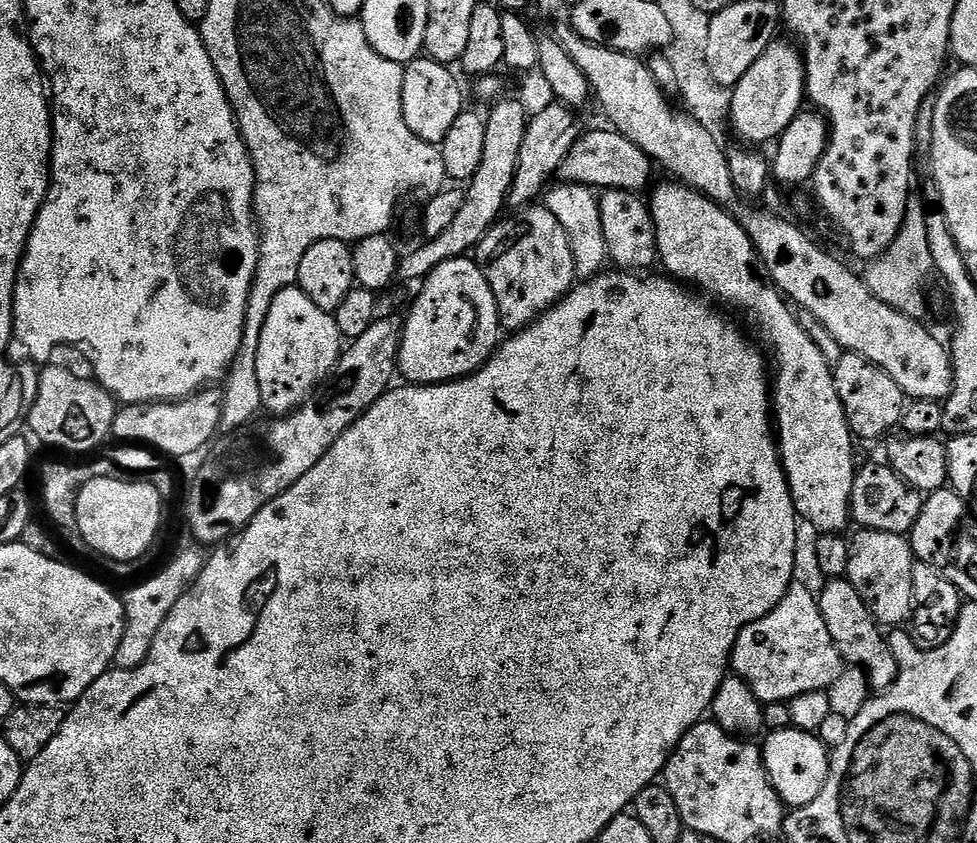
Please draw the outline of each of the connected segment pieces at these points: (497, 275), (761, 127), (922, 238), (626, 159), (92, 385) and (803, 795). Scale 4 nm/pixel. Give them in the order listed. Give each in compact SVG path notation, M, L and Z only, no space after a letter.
M536 207L521 208L513 211L513 216L498 219L474 252L496 299L500 327L509 333L520 331L548 311L572 291L578 280L566 230L548 207Z
M783 38L773 40L766 50L762 50L758 62L754 62L754 66L750 66L736 87L731 89L732 104L728 110L730 128L732 126L745 140L741 140L745 145L775 141L805 107L804 58L801 49L792 44L787 44Z
M912 194L908 197L906 206L906 218L890 246L881 256L875 256L863 265L862 279L865 286L886 306L906 314L910 318L923 321L928 312L928 300L924 297L924 287L928 284L928 275L933 275L934 269L930 258L930 246L934 242L934 236L928 233L928 209L925 200L920 194Z
M615 130L607 131L588 132L581 140L580 137L573 139L572 147L560 163L559 179L566 184L584 184L593 190L620 188L623 192L643 193L643 188L649 187L654 161L638 150L630 138Z
M51 364L44 366L49 368L39 369L38 394L26 417L27 427L32 427L33 434L52 448L65 448L68 452L88 452L112 436L112 423L118 411L117 401L95 379L87 380L86 377L79 376L78 373L71 372L60 364Z
M793 726L768 732L765 737L764 744L762 743L764 769L785 809L795 810L810 806L810 802L814 802L814 798L822 794L822 786L826 786L830 748L819 740L819 735Z

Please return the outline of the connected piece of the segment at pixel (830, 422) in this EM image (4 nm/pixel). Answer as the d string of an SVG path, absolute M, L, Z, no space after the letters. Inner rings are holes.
M668 183L672 184L660 184L656 189L651 189L653 192L650 211L652 226L656 231L656 255L659 263L664 263L664 268L668 271L665 273L669 277L685 285L693 284L688 285L693 289L701 288L696 290L713 301L721 300L732 308L741 308L744 311L745 318L760 335L759 343L766 352L768 347L767 355L774 369L774 379L770 384L770 404L774 409L774 435L780 453L780 465L784 467L788 479L796 515L803 523L805 520L810 527L817 528L817 533L843 533L844 527L852 520L852 491L858 463L856 464L856 456L852 453L854 437L846 422L846 414L842 410L842 398L838 398L838 390L834 386L833 365L830 360L828 364L823 350L812 341L811 334L796 321L797 313L790 307L789 301L762 275L760 256L756 252L756 247L731 211L715 204L710 197L695 192L687 184Z

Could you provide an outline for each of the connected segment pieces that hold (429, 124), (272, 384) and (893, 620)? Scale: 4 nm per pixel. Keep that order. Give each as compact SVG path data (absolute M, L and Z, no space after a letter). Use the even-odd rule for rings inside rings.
M417 58L404 65L402 114L406 118L406 126L410 126L418 138L437 146L444 143L446 134L450 134L450 126L454 126L458 114L466 111L464 92L456 81L457 73L452 71L449 65L427 58Z
M293 286L282 290L270 302L270 312L266 314L266 320L262 322L262 332L258 338L258 390L262 390L262 398L260 399L263 411L268 414L287 414L293 412L294 409L299 408L309 396L317 391L319 380L327 381L332 375L332 370L336 363L340 360L340 353L342 351L342 337L338 326L336 325L336 318L333 313L322 310L318 306L314 306L314 302L310 302L310 298L306 298L306 294L299 286Z
M865 528L850 540L850 562L847 580L858 590L862 602L876 623L892 630L911 621L912 609L912 545L908 536L886 534L882 530Z

